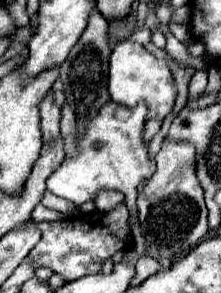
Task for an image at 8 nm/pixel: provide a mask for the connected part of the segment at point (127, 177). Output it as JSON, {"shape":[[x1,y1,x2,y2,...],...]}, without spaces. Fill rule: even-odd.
{"shape":[[108,102,102,110,90,120,86,132,78,136,78,156,66,158,58,170,46,180,46,186,56,196,72,200,76,206,82,206,88,200,94,200,98,190,110,188,120,190,126,196,126,206,130,214,136,212,136,186,154,174,154,160,148,156,148,144,142,142,146,120,146,104,140,102,136,108,128,108,116,102]]}

